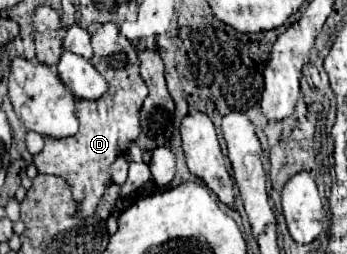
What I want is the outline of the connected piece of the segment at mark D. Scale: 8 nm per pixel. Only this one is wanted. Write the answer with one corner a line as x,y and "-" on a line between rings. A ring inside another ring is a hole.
115,23
101,25
91,35
93,45
93,67
105,75
109,83
109,91
95,101
77,101
75,115
79,119
77,135
69,139
49,139
45,137
45,147
41,153
33,155
33,163
39,173
51,173
63,177
73,193
77,203
77,215
89,217
93,215
97,203
105,195
107,187
113,183
109,175
109,167
117,157
121,157
129,143
135,141
141,133
139,127
139,111
149,95
147,85
139,75
139,59
135,47
123,37

